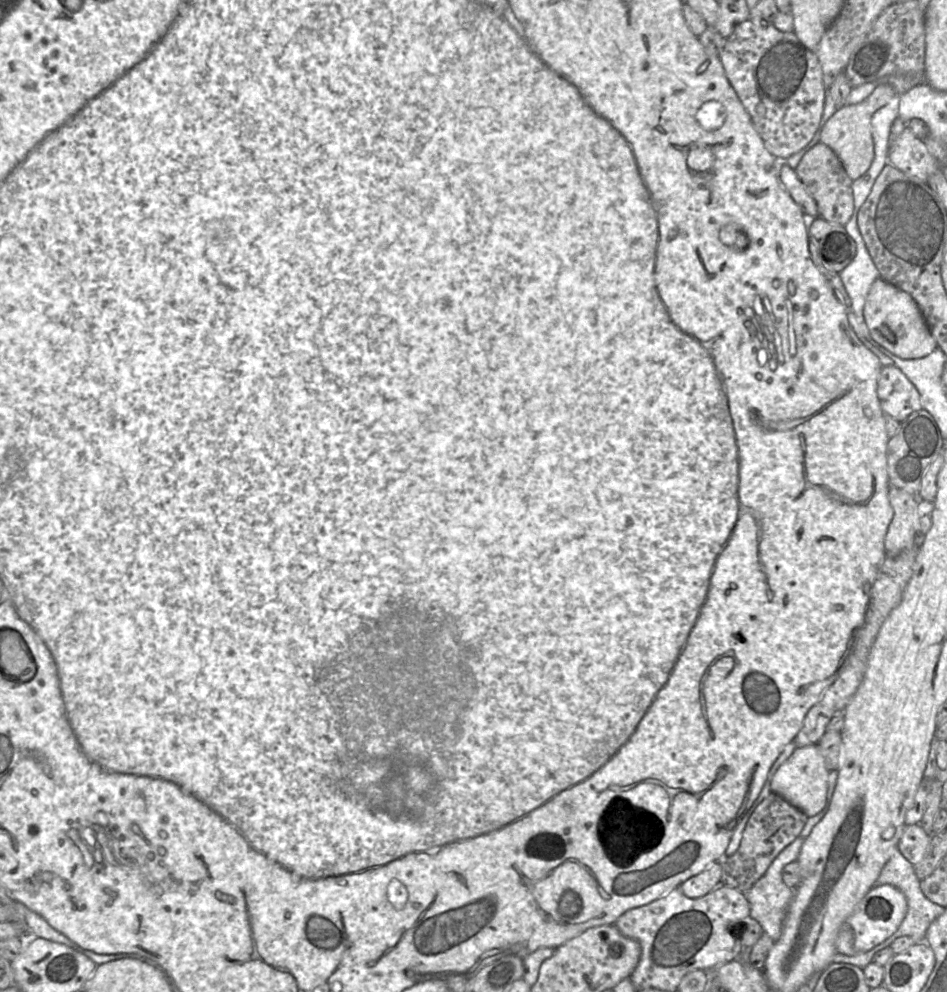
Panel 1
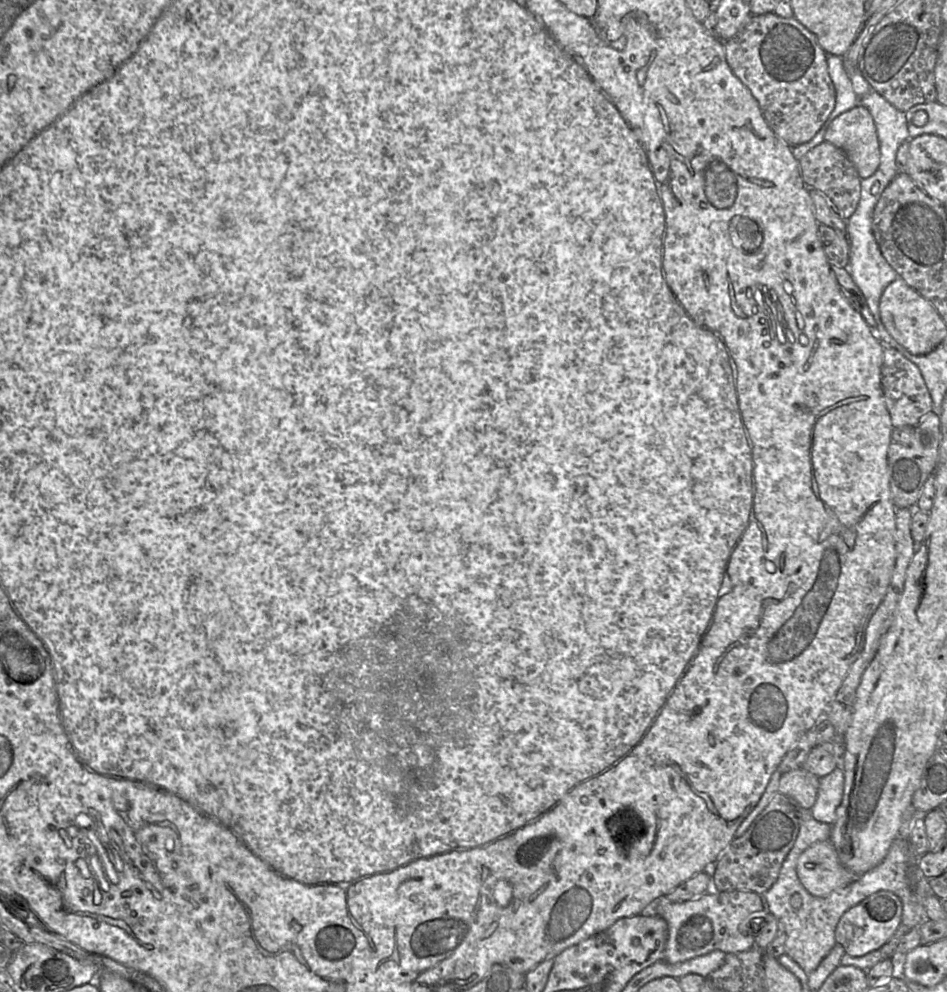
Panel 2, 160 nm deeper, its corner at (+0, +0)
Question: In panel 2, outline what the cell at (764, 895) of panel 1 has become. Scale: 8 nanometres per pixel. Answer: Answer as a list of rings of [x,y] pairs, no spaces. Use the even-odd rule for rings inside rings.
[[[799,808],[799,833],[795,843],[782,863],[779,876],[771,888],[763,895],[766,910],[771,913],[778,922],[782,923],[787,935],[785,942],[785,954],[796,962],[808,976],[813,972],[821,961],[830,953],[836,945],[835,930],[842,915],[850,908],[859,904],[870,895],[879,891],[890,891],[899,897],[902,903],[901,923],[892,937],[879,949],[861,957],[852,957],[844,954],[840,966],[855,966],[865,972],[884,959],[894,957],[896,947],[900,939],[912,928],[920,926],[927,921],[926,910],[923,902],[919,899],[909,885],[907,868],[911,861],[911,847],[909,841],[897,837],[891,844],[884,860],[875,868],[860,876],[848,886],[835,890],[825,897],[816,897],[807,892],[802,886],[796,872],[796,866],[800,855],[814,843],[829,840],[832,825],[817,821],[811,810]],[[793,895],[799,895],[802,905],[794,909],[790,905]]]

